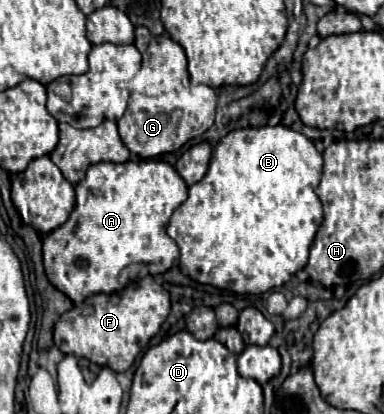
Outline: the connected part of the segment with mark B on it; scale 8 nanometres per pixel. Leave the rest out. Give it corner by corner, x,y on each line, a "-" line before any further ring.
247,127
225,135
213,151
209,171
199,183
189,187
187,201
175,209
167,225
167,235
181,251
181,271
197,283
233,293
259,295
285,285
307,265
309,247
323,223
321,201
315,193
321,171
321,153
303,133
289,127

